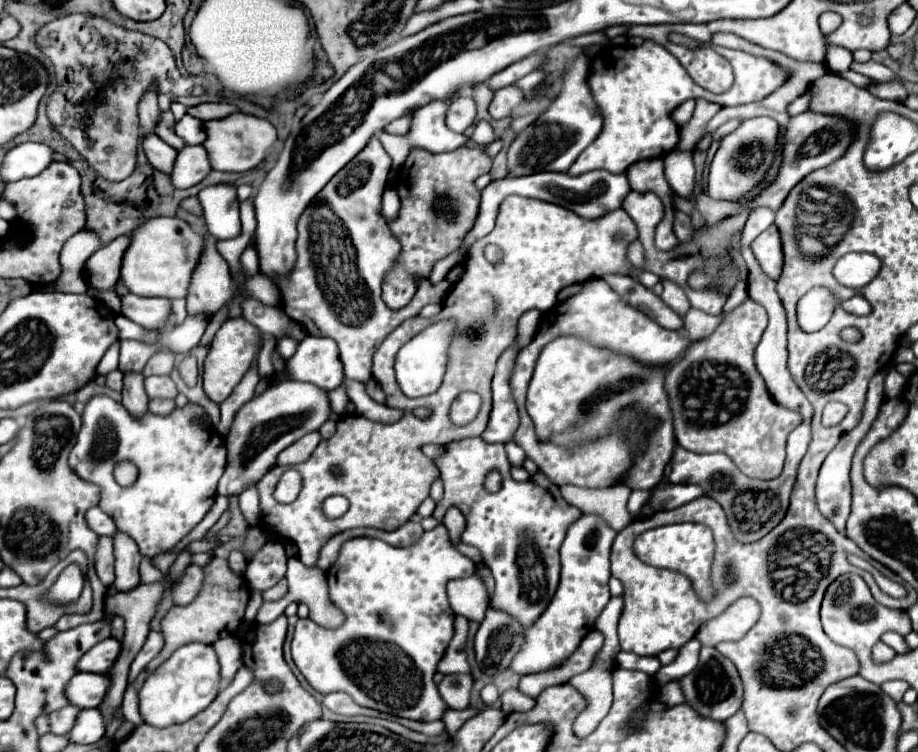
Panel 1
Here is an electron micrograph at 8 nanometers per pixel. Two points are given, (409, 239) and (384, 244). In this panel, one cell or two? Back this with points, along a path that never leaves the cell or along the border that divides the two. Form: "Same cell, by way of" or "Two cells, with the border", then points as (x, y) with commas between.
Two cells, with the border (389, 223), (392, 235), (400, 242), (401, 251), (395, 258), (392, 268), (384, 277), (381, 286), (381, 296), (383, 299)

